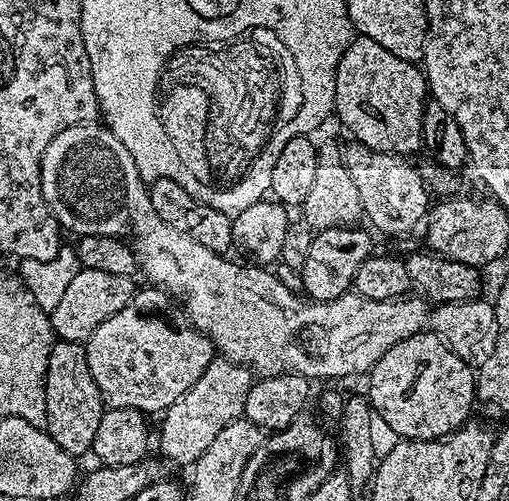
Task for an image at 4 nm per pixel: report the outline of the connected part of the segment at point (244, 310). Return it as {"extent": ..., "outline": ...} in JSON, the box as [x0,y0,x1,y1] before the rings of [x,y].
{"extent":[43,120,429,379],"outline":[[[98,120],[82,121],[67,127],[52,139],[43,156],[43,185],[55,217],[64,230],[72,229],[79,237],[135,237],[133,245],[141,262],[141,273],[151,280],[148,282],[176,298],[179,296],[190,324],[204,333],[224,358],[250,367],[259,377],[282,373],[299,373],[308,379],[355,377],[358,373],[367,375],[385,351],[414,333],[424,332],[428,324],[429,305],[422,296],[408,295],[393,301],[378,301],[350,291],[330,302],[304,299],[285,287],[270,268],[255,263],[238,265],[235,261],[226,261],[228,258],[224,254],[214,253],[209,247],[197,243],[197,239],[177,231],[177,227],[165,223],[165,219],[153,209],[148,182],[139,174],[139,164],[133,159],[129,147],[117,139],[110,125]]]}

